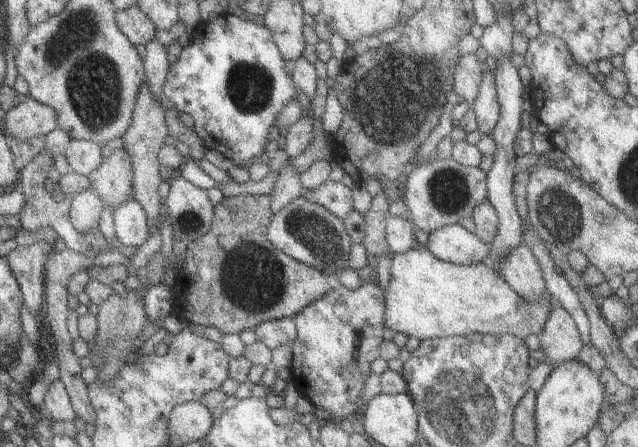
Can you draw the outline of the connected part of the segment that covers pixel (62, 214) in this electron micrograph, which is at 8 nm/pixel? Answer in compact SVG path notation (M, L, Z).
M41 150L29 162L24 164L24 168L18 172L20 193L24 198L24 205L16 214L20 222L20 228L35 232L35 230L38 230L42 226L48 226L48 228L52 228L53 232L63 240L65 249L75 251L76 253L84 254L87 249L95 251L96 254L109 250L105 237L97 228L93 231L80 233L70 225L68 219L69 197L55 197L45 191L43 180L45 180L46 172L51 164L51 157L45 151Z

